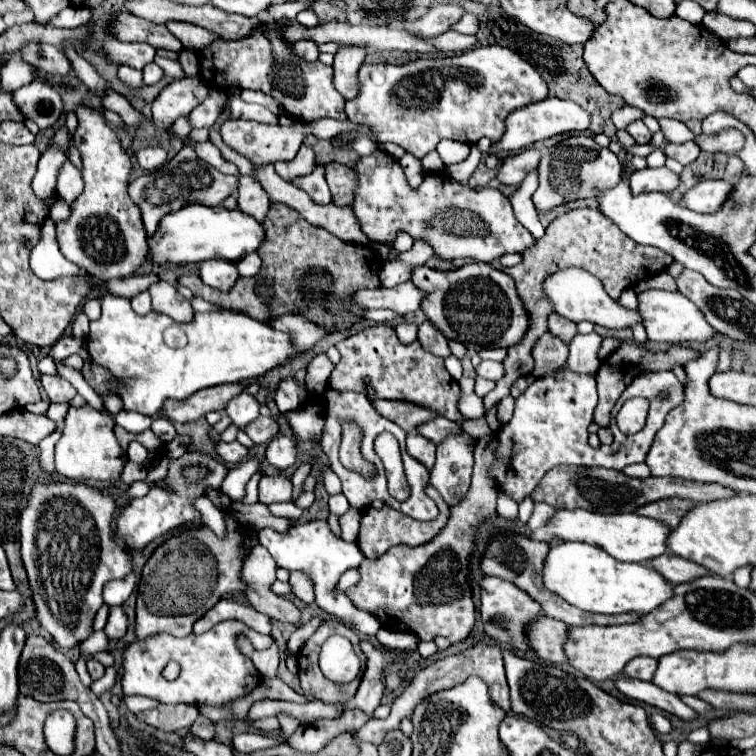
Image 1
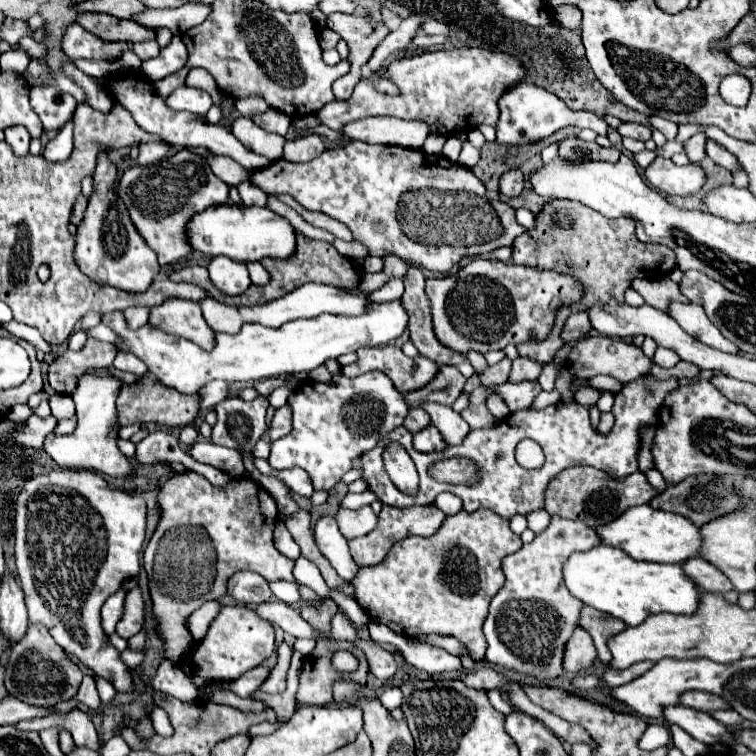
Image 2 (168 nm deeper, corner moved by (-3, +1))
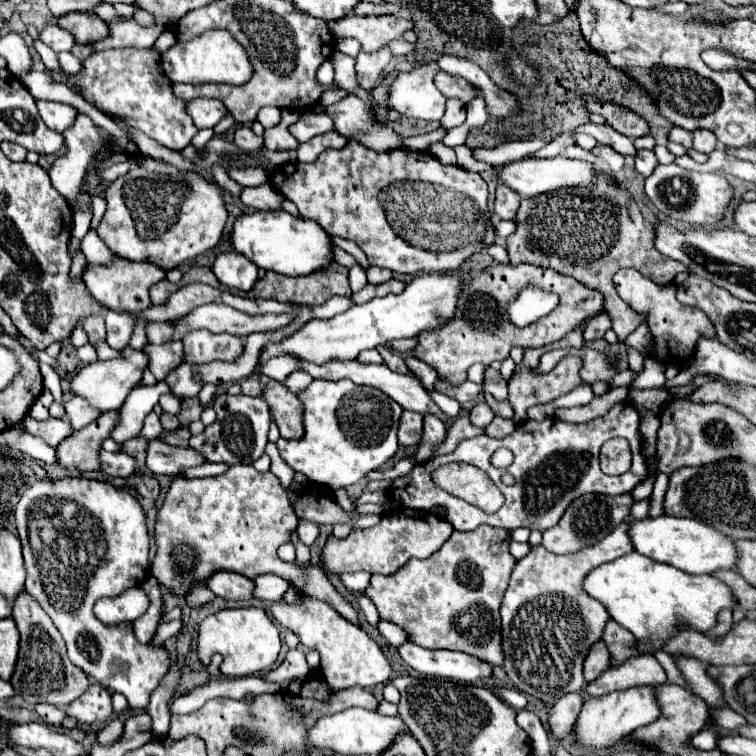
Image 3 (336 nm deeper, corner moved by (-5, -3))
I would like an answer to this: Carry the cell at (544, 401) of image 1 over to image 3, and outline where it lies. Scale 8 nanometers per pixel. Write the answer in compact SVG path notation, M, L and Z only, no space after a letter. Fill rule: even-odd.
M618 402L604 416L594 418L590 422L584 422L584 424L568 424L568 422L562 422L558 418L546 418L542 422L524 420L524 422L516 424L516 430L506 438L492 438L488 434L480 434L480 436L462 440L456 446L456 450L450 454L436 456L436 458L428 460L426 464L416 464L410 470L410 474L390 480L386 494L388 494L388 498L400 502L400 506L412 508L412 510L430 510L432 506L438 506L438 504L446 506L448 522L456 530L464 530L464 532L474 530L480 524L506 528L510 532L514 528L520 528L520 526L530 528L530 530L548 530L560 520L560 516L564 514L564 510L568 508L568 504L574 498L588 494L588 492L610 494L610 496L630 492L638 482L642 482L648 476L650 470L656 468L654 462L648 462L640 454L640 442L642 442L640 438L642 436L640 436L638 424L640 424L640 416L632 408L630 402ZM616 436L626 438L630 442L632 468L622 476L608 476L600 470L598 454L600 454L602 444L610 438L616 438ZM500 446L506 446L514 452L514 462L508 468L508 472L516 478L516 484L512 488L508 488L500 482L500 476L504 470L496 470L490 464L490 456ZM448 462L470 462L470 464L478 466L480 470L484 470L492 478L492 482L500 488L500 492L504 494L504 498L506 498L504 506L496 514L486 514L480 508L470 506L468 502L454 498L452 494L438 488L430 480L430 474L440 464L448 464Z

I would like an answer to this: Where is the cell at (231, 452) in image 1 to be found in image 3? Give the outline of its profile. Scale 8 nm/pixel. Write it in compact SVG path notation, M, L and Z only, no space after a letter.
M150 440L146 466L158 476L180 476L182 470L208 464L208 460L192 450L182 446L170 446L162 440Z

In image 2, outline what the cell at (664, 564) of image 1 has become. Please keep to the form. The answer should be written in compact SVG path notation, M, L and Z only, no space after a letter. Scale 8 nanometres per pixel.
M692 558L692 560L686 560L682 564L684 572L688 574L690 580L694 580L704 592L714 592L714 594L726 594L730 590L734 590L732 582L714 566L710 564L708 560L704 558Z

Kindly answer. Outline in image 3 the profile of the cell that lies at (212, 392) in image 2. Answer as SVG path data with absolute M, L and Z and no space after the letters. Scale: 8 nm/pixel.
M158 382L156 386L136 386L120 408L120 422L116 424L112 438L120 444L136 438L144 418L153 411L162 394L174 394L166 382Z

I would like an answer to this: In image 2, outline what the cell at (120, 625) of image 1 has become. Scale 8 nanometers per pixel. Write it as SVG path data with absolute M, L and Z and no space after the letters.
M140 586L132 588L126 596L126 608L124 608L124 616L116 626L116 632L122 638L132 638L136 636L144 626L144 598L142 598L142 590Z

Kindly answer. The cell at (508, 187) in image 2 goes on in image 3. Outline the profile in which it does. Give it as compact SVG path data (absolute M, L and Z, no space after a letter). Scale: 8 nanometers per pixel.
M500 184L496 188L496 202L494 202L494 214L502 220L514 220L516 212L520 208L520 196L512 192L512 188Z

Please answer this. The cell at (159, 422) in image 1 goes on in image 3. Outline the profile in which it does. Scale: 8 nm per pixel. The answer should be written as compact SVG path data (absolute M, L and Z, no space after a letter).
M102 452L100 454L100 460L102 460L102 470L110 476L118 476L118 478L130 478L134 474L138 474L138 464L136 464L136 458L130 456L130 454L110 454L110 452Z

